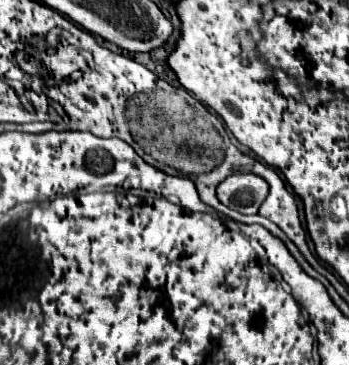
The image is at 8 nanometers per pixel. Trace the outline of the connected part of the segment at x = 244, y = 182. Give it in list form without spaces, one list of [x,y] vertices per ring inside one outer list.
[[[233,174],[217,188],[219,200],[241,214],[257,214],[267,194],[269,184],[257,174]]]

